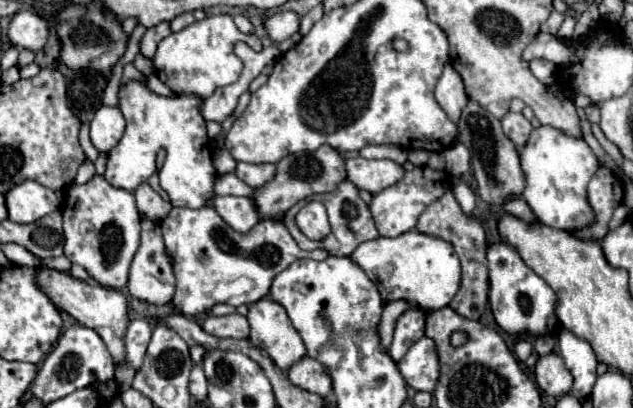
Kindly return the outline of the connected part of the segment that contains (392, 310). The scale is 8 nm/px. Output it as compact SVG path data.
M397 299L397 301L391 301L385 305L383 309L383 315L381 315L381 327L379 327L379 335L381 335L381 343L383 347L387 349L391 345L391 339L393 339L393 329L395 329L395 323L397 319L409 311L409 309L421 309L425 315L431 313L431 309L425 309L425 307L419 307L417 303L411 303L407 299Z

